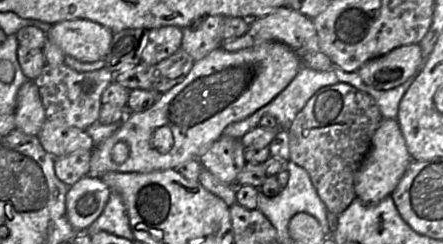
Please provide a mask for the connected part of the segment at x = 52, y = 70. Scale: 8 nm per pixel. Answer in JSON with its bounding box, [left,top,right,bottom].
[34,63,115,130]

